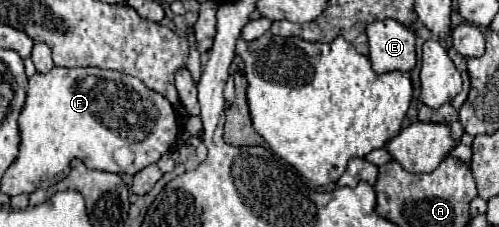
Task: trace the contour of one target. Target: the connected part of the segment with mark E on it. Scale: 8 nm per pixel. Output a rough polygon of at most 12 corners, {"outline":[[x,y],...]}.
{"outline":[[397,20],[367,26],[377,74],[415,68],[415,32]]}

